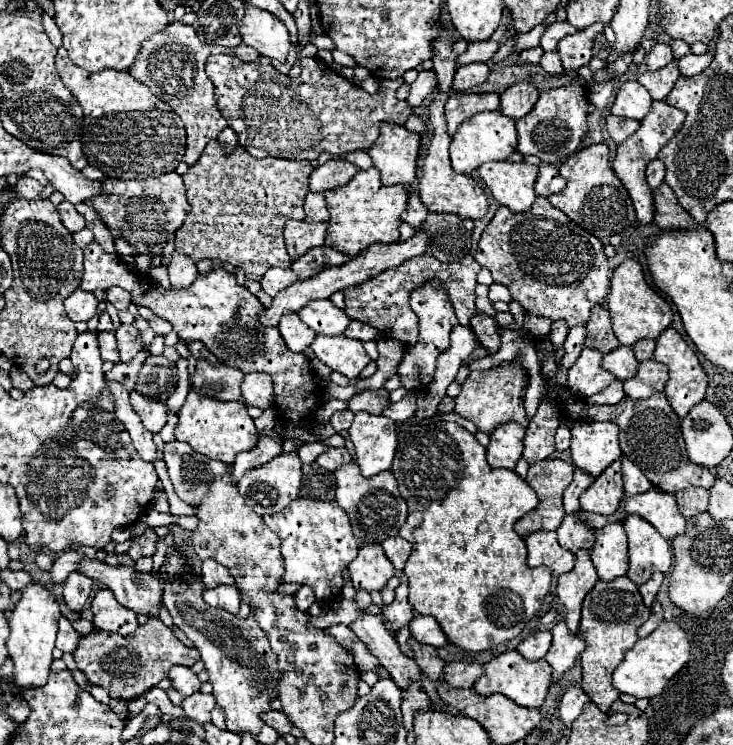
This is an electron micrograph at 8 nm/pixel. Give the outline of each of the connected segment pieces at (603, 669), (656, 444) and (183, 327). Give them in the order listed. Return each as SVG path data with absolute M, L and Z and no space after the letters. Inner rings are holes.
M616 577L614 581L608 581L608 583L598 581L592 587L592 591L586 595L582 603L582 621L580 621L580 633L582 633L582 639L586 641L586 649L580 655L582 689L598 705L600 711L606 713L610 705L620 699L620 693L612 687L614 669L620 665L626 651L636 643L636 639L648 637L658 627L660 621L662 621L660 605L656 603L650 613L650 609L642 601L638 587L628 577ZM636 629L638 629L638 637L636 637Z
M568 393L564 401L560 401L560 413L568 421L612 421L620 429L620 449L622 455L626 455L634 465L638 465L644 475L652 481L654 487L666 493L676 493L686 487L704 487L710 489L714 483L714 475L700 467L686 457L686 445L680 431L680 419L672 411L668 399L664 393L656 393L648 399L634 401L630 397L624 397L624 401L616 405L588 405L582 397Z
M96 241L84 247L84 275L80 287L84 291L94 293L96 289L110 289L112 285L120 285L122 289L132 293L132 301L136 305L150 307L158 317L172 323L173 330L184 343L202 341L222 363L240 369L242 373L264 371L274 379L276 393L276 411L280 421L296 423L300 427L312 427L318 411L320 385L310 367L306 355L292 353L278 329L262 327L258 323L258 313L264 309L260 301L246 289L236 285L234 273L228 273L222 265L212 267L206 275L198 275L194 285L188 289L162 289L154 285L148 277L142 277L130 271L122 261L116 259L116 253L106 253Z

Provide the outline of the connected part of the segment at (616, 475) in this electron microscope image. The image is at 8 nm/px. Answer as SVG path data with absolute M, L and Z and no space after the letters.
M614 461L600 477L594 479L592 487L580 495L582 511L592 511L600 515L612 515L624 495L622 489L622 461Z

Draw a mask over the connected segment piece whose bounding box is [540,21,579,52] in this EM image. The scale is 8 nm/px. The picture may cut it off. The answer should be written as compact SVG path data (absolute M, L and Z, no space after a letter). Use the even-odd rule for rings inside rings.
M554 22L547 28L540 40L540 46L545 52L555 50L559 40L568 34L575 34L579 29L573 27L568 22Z

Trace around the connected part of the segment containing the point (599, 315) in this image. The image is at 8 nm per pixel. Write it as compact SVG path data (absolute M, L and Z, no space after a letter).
M596 305L590 311L586 331L588 333L586 333L586 343L584 345L592 347L592 349L598 349L600 353L610 353L620 345L620 341L616 339L616 335L612 333L612 327L610 327L610 313L602 305Z

